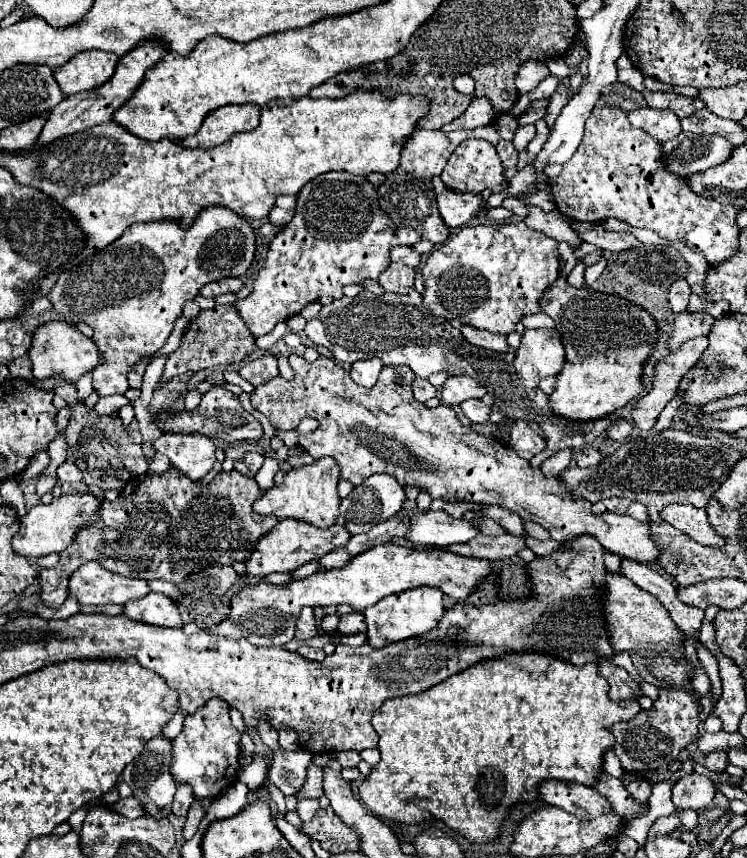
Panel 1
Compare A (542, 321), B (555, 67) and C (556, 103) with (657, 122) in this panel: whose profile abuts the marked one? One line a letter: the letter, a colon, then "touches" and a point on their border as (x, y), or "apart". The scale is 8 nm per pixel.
A: apart
B: apart
C: apart

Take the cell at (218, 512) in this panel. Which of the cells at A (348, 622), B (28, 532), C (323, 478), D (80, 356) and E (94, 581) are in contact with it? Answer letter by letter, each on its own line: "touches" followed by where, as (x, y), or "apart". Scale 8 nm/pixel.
A: apart
B: touches (83, 528)
C: touches (262, 513)
D: apart
E: touches (105, 569)

